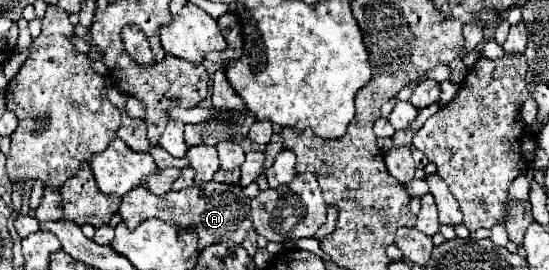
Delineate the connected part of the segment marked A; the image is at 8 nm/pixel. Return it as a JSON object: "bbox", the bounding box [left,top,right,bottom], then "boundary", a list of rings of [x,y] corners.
{"bbox":[119,181,253,249],"boundary":[[[207,181],[205,185],[193,185],[177,193],[169,191],[165,197],[155,195],[145,187],[133,187],[129,193],[125,193],[119,205],[119,215],[123,217],[129,229],[135,229],[141,221],[149,217],[157,217],[161,221],[175,221],[175,225],[181,225],[181,229],[197,233],[199,249],[203,249],[213,243],[239,245],[245,239],[245,235],[253,231],[249,203],[251,199],[243,193],[241,185],[229,185],[229,183],[217,183],[217,181]]]}

